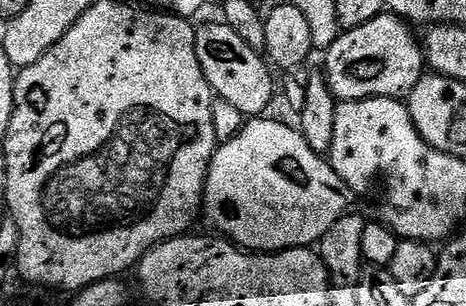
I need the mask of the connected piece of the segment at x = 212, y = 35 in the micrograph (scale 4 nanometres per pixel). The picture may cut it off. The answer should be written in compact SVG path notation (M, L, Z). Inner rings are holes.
M222 21L208 23L196 33L196 52L202 73L219 98L230 101L234 109L242 109L245 117L260 117L272 103L273 68L259 51L250 49L234 29Z

